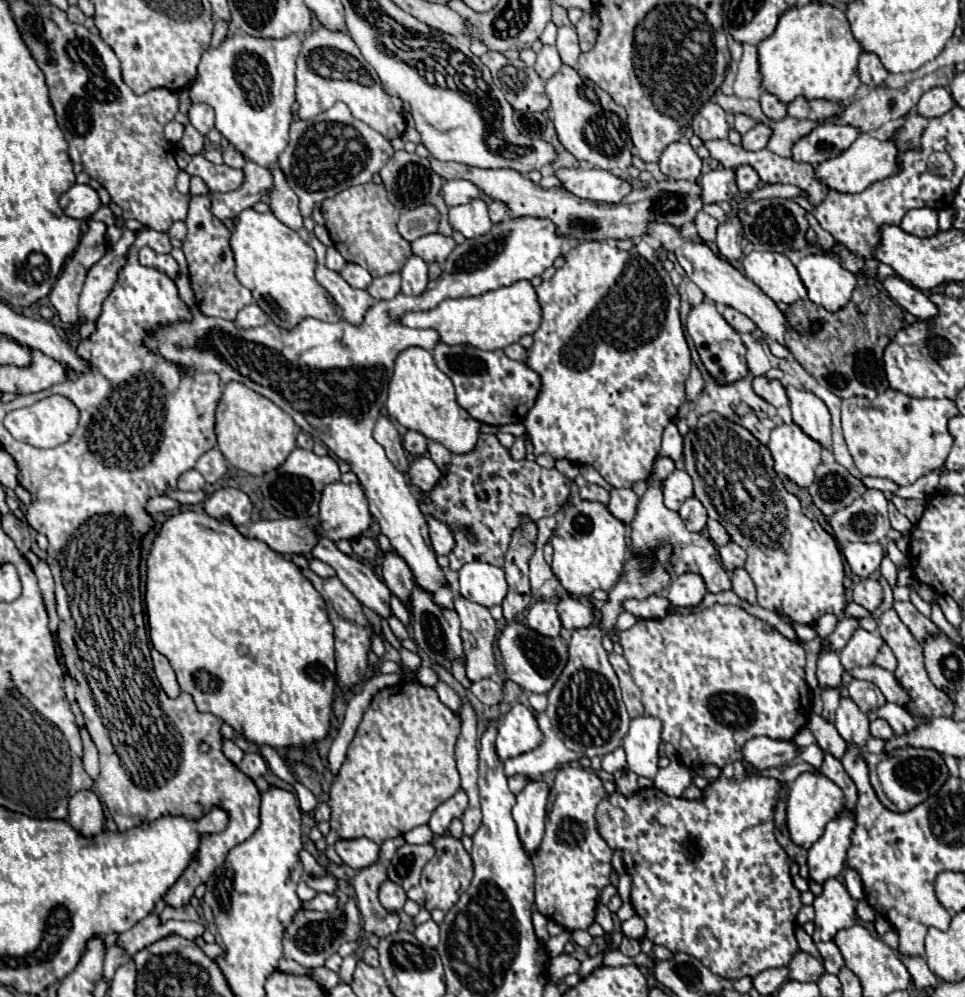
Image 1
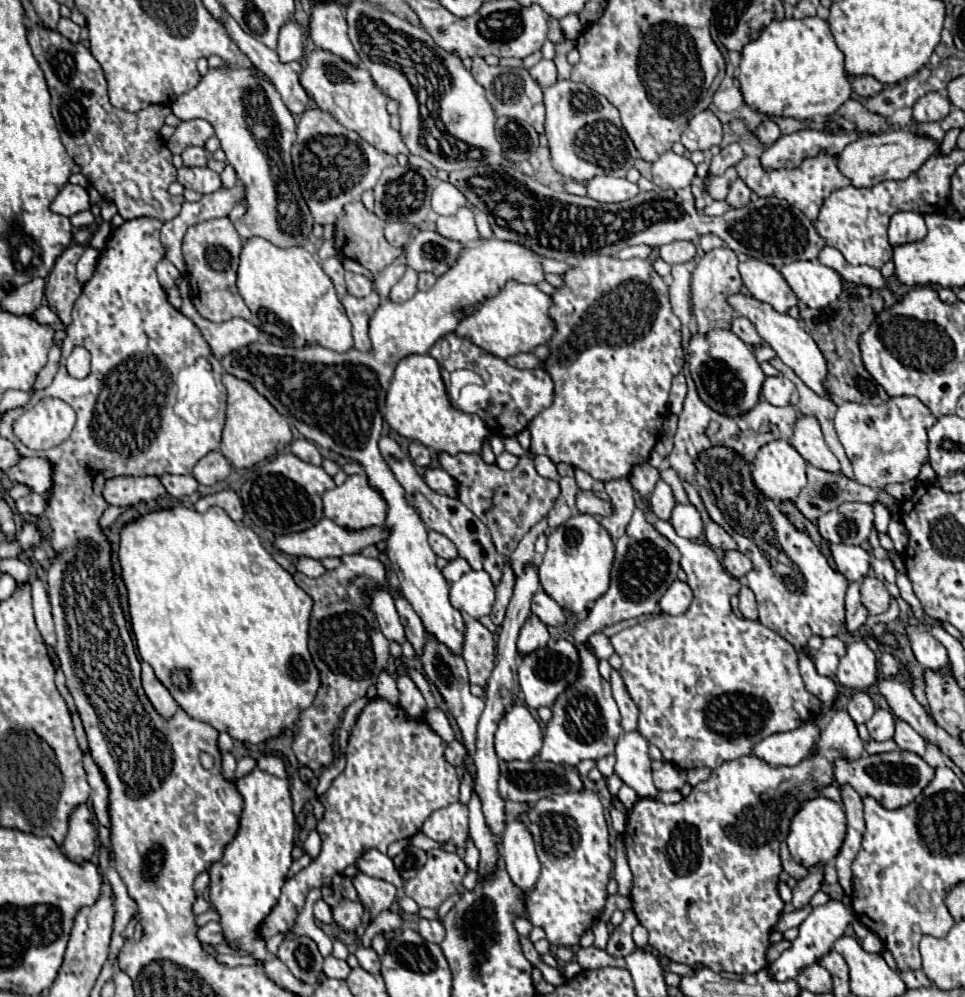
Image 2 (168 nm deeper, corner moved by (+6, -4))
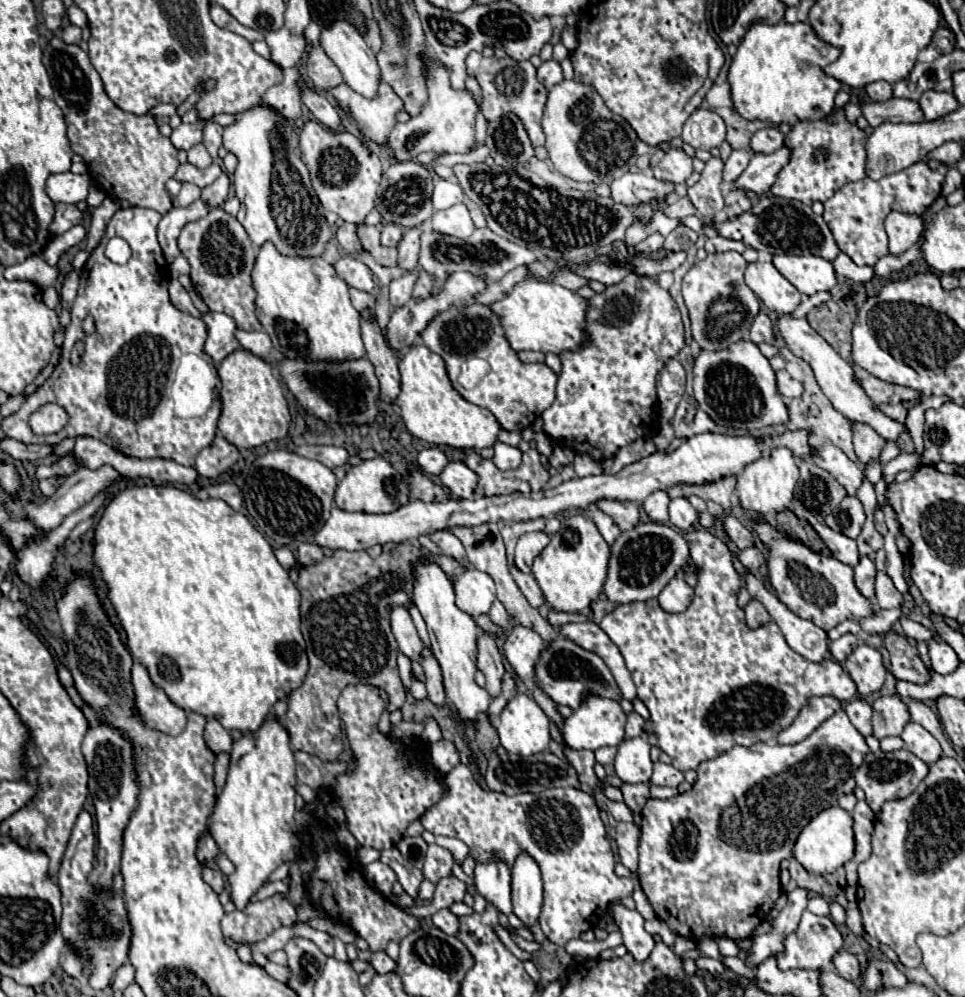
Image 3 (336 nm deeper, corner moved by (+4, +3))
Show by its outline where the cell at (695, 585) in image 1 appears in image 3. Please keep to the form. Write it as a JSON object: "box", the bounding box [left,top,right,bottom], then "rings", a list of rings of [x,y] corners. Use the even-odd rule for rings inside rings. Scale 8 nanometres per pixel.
{"box":[657,575,693,613],"rings":[[[681,575],[673,577],[665,589],[659,593],[657,601],[667,613],[683,613],[693,599],[693,589],[685,583]]]}

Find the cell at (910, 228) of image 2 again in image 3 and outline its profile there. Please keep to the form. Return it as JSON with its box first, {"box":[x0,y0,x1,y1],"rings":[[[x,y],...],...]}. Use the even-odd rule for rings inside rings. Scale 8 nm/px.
{"box":[885,211,923,255],"rings":[[[893,211],[885,219],[885,231],[889,235],[889,253],[901,255],[913,243],[917,243],[923,231],[923,223],[921,223],[921,217],[917,215],[905,215],[905,213]]]}

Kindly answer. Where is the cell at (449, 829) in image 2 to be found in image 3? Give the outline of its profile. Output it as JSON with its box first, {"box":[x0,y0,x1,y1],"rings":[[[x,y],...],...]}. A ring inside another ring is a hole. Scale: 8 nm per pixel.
{"box":[423,763,640,945],"rings":[[[461,763],[443,775],[443,785],[447,791],[439,803],[423,813],[423,827],[435,835],[461,839],[477,863],[497,859],[513,867],[521,851],[529,853],[541,869],[545,889],[539,923],[555,945],[565,945],[569,939],[593,929],[607,913],[611,901],[623,902],[640,888],[638,879],[615,875],[615,857],[599,807],[587,793],[573,787],[559,787],[541,791],[539,795],[519,793],[509,797],[479,787],[471,769]]]}

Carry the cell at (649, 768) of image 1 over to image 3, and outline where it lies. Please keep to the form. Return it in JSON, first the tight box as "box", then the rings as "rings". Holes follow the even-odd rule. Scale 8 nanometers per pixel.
{"box":[615,737,653,783],"rings":[[[633,737],[619,745],[619,753],[615,757],[615,773],[623,783],[649,781],[653,765],[645,737]]]}

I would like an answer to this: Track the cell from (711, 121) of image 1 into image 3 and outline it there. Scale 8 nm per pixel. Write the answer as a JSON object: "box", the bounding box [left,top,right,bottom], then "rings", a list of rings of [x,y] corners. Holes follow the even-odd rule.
{"box":[681,109,725,149],"rings":[[[697,109],[683,125],[681,133],[683,143],[689,143],[695,149],[713,149],[725,141],[725,123],[713,111]]]}

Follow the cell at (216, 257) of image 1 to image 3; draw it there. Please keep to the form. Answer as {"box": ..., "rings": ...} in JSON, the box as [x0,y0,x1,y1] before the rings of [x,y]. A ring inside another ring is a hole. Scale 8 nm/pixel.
{"box":[179,207,261,331],"rings":[[[221,207],[211,209],[207,217],[187,223],[179,235],[179,251],[191,265],[191,281],[211,311],[225,313],[235,319],[243,331],[261,331],[255,315],[255,289],[251,287],[251,271],[255,265],[255,249],[243,225],[227,215]]]}

